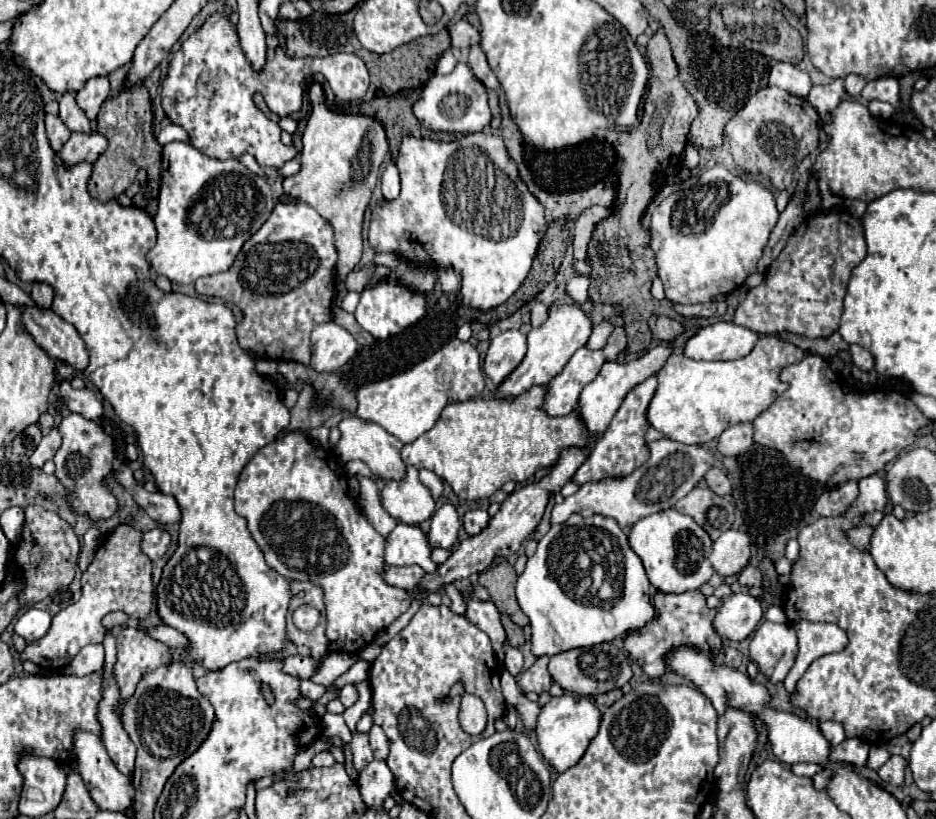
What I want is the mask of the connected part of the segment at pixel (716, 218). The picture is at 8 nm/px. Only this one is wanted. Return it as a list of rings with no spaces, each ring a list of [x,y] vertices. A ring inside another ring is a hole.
[[[713,166],[705,170],[699,182],[665,198],[651,218],[651,248],[657,254],[659,278],[665,286],[665,296],[673,304],[707,304],[721,294],[737,290],[747,276],[757,270],[757,260],[763,254],[765,242],[779,220],[775,196],[755,180],[743,180],[727,168]]]

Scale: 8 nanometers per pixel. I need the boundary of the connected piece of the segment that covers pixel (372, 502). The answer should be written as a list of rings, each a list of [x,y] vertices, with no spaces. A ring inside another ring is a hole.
[[[359,476],[359,480],[361,480],[359,498],[361,498],[363,512],[365,512],[367,520],[377,528],[377,532],[381,536],[387,536],[397,526],[397,522],[383,510],[381,500],[379,500],[379,492],[377,492],[373,480],[371,478],[363,478],[363,476]]]

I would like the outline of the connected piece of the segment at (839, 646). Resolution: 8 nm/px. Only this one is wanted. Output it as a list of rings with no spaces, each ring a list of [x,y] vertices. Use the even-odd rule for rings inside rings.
[[[799,620],[799,622],[793,622],[793,628],[799,636],[799,654],[797,654],[795,666],[791,668],[791,672],[787,674],[787,678],[783,682],[787,692],[795,690],[797,680],[801,678],[801,674],[807,670],[807,666],[815,658],[819,658],[827,652],[843,650],[847,646],[847,634],[839,626]]]

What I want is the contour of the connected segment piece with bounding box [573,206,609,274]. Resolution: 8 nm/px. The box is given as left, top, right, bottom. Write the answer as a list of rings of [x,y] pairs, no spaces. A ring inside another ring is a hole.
[[[603,206],[585,208],[577,216],[575,226],[573,226],[573,268],[577,270],[577,274],[589,274],[591,264],[585,260],[587,244],[589,244],[589,238],[591,238],[595,224],[607,216],[609,216],[609,210]]]

